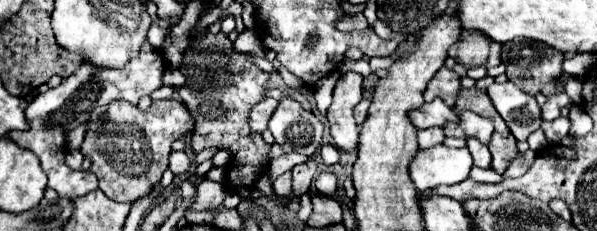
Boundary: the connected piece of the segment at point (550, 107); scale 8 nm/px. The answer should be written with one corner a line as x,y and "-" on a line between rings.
555,78
555,94
549,96
549,100
543,104
543,120
553,120
559,116
559,110
563,106
569,106
571,104
571,98
565,94
565,88
563,84
559,82
559,78

